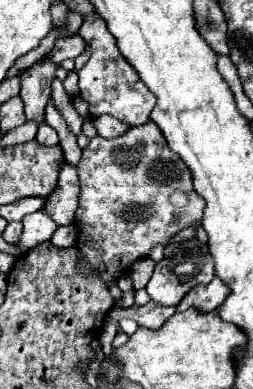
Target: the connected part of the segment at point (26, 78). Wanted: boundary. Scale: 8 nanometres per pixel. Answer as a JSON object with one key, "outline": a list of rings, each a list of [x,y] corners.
{"outline":[[[49,54],[35,62],[31,68],[21,72],[21,100],[25,102],[27,120],[41,120],[45,106],[51,98],[51,82],[57,78],[55,70],[59,64],[49,60]]]}

